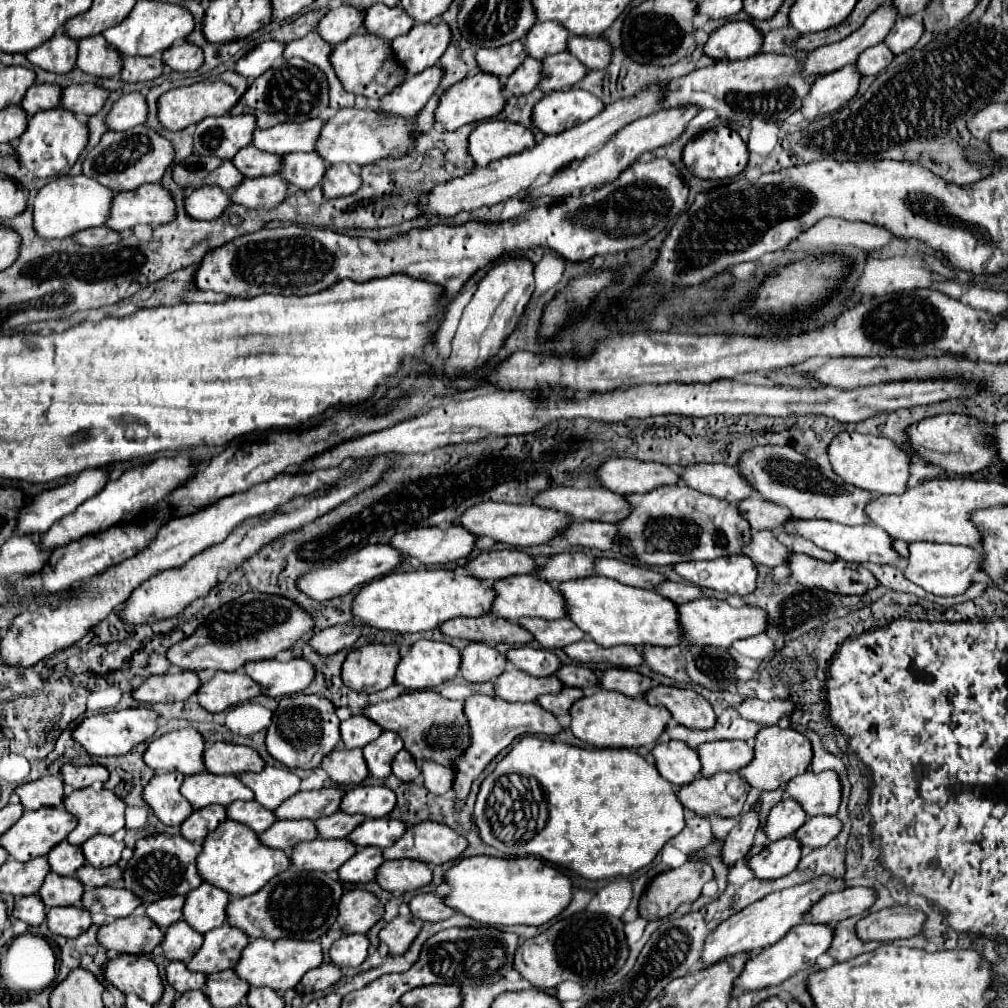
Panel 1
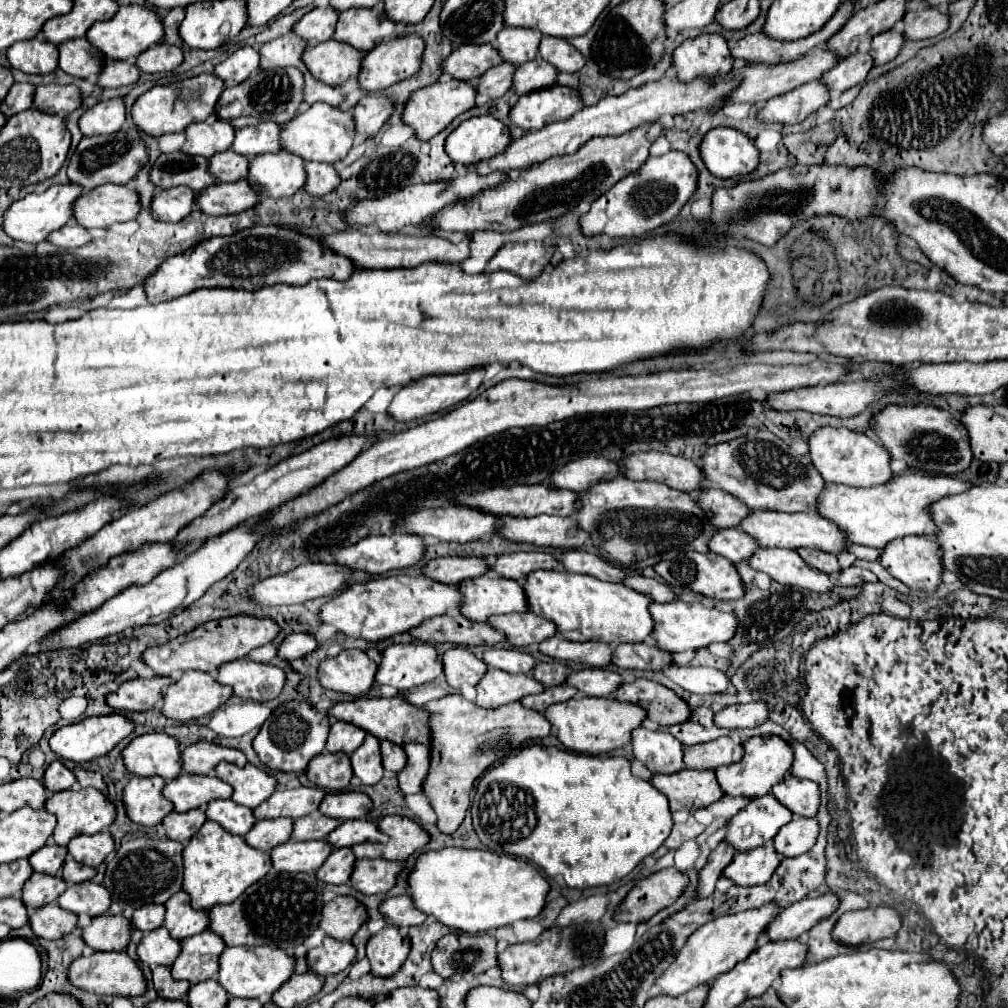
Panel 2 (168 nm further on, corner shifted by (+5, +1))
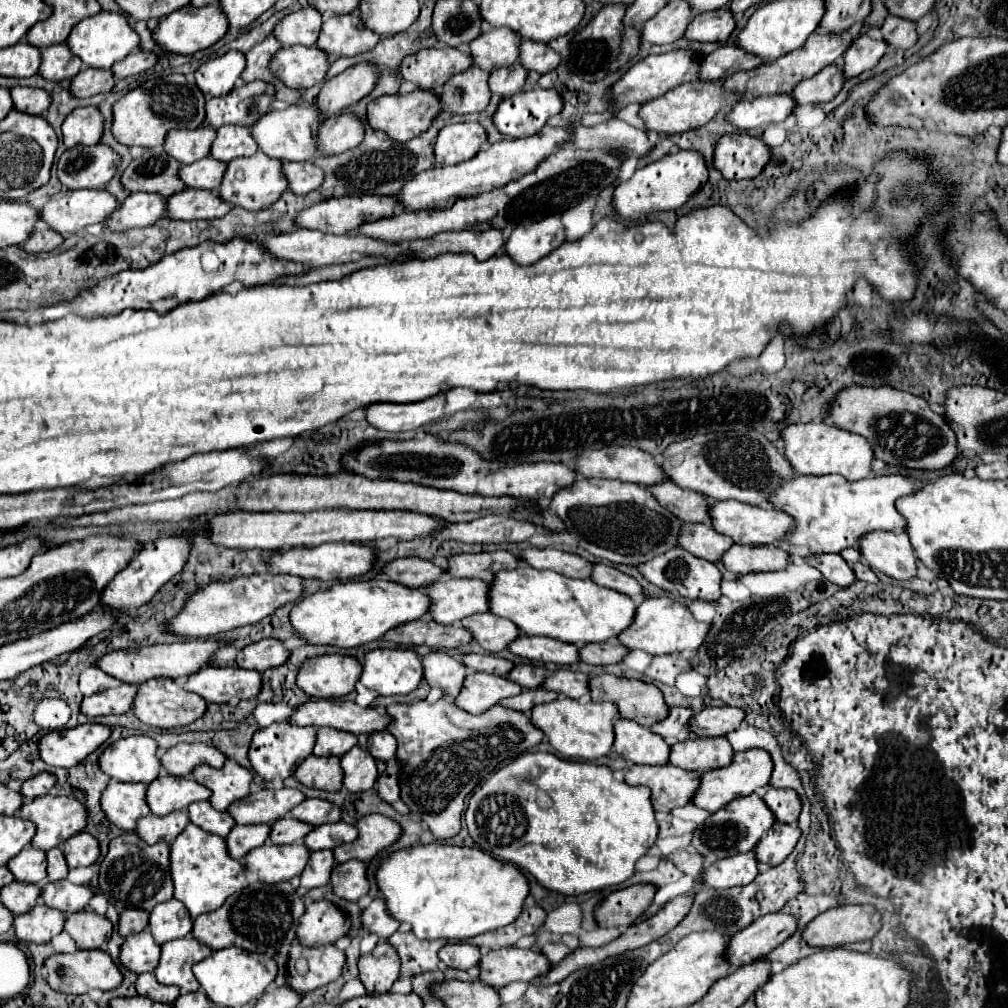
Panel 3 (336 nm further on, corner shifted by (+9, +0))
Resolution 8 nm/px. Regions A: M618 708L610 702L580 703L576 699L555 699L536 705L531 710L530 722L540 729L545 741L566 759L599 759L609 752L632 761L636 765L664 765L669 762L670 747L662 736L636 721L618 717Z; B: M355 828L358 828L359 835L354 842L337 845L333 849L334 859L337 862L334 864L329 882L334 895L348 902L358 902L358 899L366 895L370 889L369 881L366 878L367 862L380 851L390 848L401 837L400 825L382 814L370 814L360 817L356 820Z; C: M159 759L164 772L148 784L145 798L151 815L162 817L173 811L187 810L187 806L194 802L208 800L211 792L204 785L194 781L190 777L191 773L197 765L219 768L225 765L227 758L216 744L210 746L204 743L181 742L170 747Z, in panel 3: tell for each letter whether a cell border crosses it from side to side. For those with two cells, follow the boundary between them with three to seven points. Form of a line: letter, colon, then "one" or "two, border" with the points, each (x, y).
A: two, border (617, 716), (612, 725), (612, 750)
B: two, border (336, 862), (343, 862), (352, 858), (366, 862)
C: two, border (164, 772), (166, 771), (176, 776), (189, 777)

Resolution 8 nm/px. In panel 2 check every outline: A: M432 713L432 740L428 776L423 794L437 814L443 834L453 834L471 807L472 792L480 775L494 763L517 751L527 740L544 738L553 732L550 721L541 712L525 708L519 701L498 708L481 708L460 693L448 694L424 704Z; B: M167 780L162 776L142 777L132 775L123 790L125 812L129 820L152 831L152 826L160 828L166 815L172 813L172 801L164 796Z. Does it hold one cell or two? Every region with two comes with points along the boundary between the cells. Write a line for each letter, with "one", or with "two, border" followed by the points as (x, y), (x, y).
A: one
B: one

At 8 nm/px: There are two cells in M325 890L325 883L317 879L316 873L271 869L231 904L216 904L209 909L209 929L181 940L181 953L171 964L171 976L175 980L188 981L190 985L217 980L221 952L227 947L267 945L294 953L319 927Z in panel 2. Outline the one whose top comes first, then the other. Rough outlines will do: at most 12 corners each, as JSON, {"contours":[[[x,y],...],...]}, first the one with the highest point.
{"contours":[[[271,869],[209,909],[227,947],[294,953],[319,927],[325,883]],[[207,929],[181,940],[175,980],[217,980],[221,936]]]}

